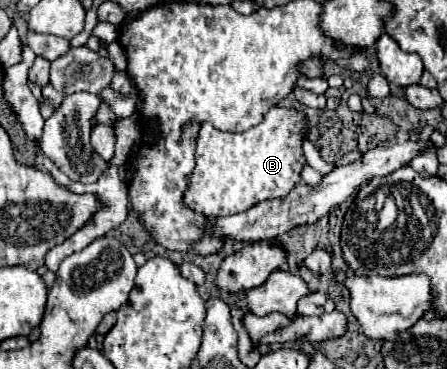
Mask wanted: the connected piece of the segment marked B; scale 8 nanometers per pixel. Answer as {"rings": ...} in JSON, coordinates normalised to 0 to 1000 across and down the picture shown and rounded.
{"rings":[[[606,290],[579,339],[544,360],[503,360],[481,350],[472,333],[454,333],[441,366],[441,447],[427,469],[427,501],[414,518],[414,556],[463,588],[508,588],[521,577],[553,572],[584,545],[629,539],[647,528],[647,518],[664,501],[673,458],[682,447],[682,425],[673,409],[673,366],[682,366],[682,322],[664,301],[629,290]]]}

